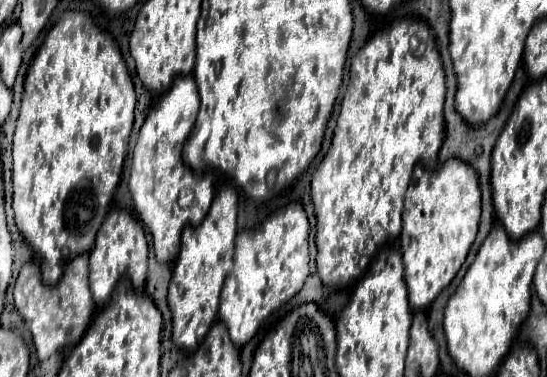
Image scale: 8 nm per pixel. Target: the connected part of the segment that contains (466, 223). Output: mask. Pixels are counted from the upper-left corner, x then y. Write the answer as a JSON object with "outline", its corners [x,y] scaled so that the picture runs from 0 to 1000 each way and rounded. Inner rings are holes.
{"outline":[[[823,422],[804,448],[781,451],[759,438],[739,533],[739,602],[731,666],[739,682],[739,740],[757,825],[779,825],[790,798],[823,756],[841,719],[870,634],[878,592],[878,496],[867,448]]]}

